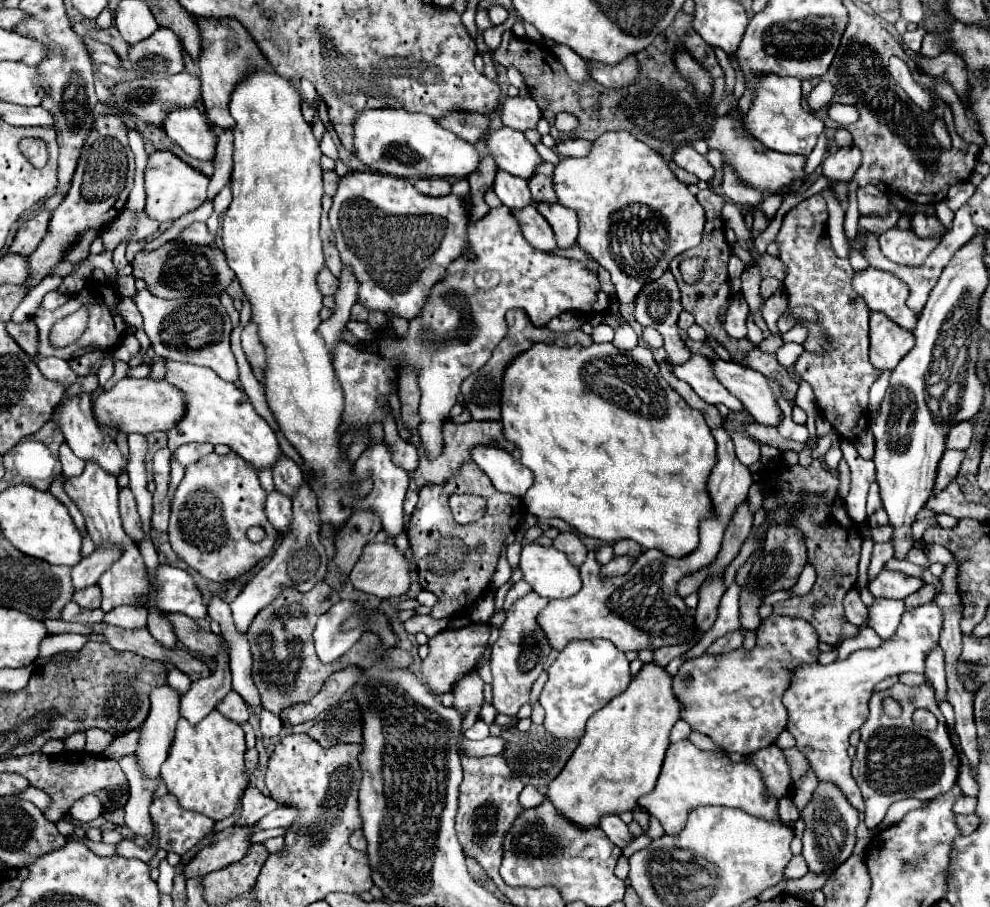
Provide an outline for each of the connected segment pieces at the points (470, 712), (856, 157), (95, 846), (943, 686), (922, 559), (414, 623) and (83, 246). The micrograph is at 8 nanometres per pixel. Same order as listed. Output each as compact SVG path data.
M473 671L467 677L463 677L455 685L453 695L455 695L453 707L457 707L459 711L463 711L467 715L463 721L463 731L465 731L465 729L469 729L469 723L473 723L473 719L479 717L479 709L483 703L483 681L481 681L479 673Z
M847 145L847 147L841 147L835 155L827 155L821 167L823 167L823 175L831 179L851 181L859 165L861 165L861 153L857 145Z
M85 839L85 841L81 841L81 843L85 843L93 853L97 853L97 855L115 855L115 849L117 849L117 845L109 845L109 843L93 843L93 841L89 841L89 839Z
M941 647L933 649L927 657L925 675L933 681L937 691L937 701L947 701L947 683L945 683L945 667L943 667L943 651Z
M913 547L907 554L906 560L919 565L923 568L922 579L923 581L930 581L936 586L936 595L939 595L941 591L941 582L930 572L930 564L928 562L925 552L917 547Z
M421 613L421 615L415 615L413 619L405 621L405 629L407 633L425 633L427 637L433 637L437 635L439 631L447 629L449 625L449 619L435 619L427 613Z
M93 231L93 233L85 233L83 239L79 243L73 245L73 249L67 253L67 261L75 263L75 261L85 261L89 257L89 245L93 243L93 239L99 235L99 231Z

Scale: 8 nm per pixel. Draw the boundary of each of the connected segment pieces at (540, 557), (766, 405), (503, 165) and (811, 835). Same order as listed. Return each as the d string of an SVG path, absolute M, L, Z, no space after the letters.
M529 543L521 549L521 569L535 593L547 599L571 597L581 589L579 569L555 547Z
M721 359L713 361L713 369L723 387L727 387L745 405L755 421L771 427L777 427L783 421L783 411L761 373Z
M509 127L493 131L487 137L485 145L495 157L499 169L521 179L531 179L531 173L535 173L539 163L543 163L541 155L525 139L525 135Z
M821 781L811 797L811 801L801 811L801 819L805 823L803 829L803 859L811 873L821 875L835 871L841 863L845 863L855 847L855 829L859 825L859 813L857 809L843 797L843 791L837 785L831 785L829 781Z

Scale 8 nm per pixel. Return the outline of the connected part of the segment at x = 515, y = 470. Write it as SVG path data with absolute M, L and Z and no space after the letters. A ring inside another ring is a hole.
M477 445L473 449L473 461L501 493L523 497L533 485L533 473L521 465L519 459L513 459L511 453L499 447Z

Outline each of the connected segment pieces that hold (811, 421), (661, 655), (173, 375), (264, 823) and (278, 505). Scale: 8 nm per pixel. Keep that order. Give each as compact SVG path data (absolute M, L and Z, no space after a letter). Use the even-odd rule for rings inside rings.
M802 379L796 394L796 405L807 414L805 425L809 431L809 439L816 437L815 421L819 416L819 410L811 386Z
M673 645L673 647L655 649L655 653L653 653L653 663L659 665L659 667L665 667L671 659L683 655L687 649L691 649L691 645Z
M167 361L165 379L185 391L187 395L187 413L181 423L171 429L169 449L175 451L183 443L211 443L211 445L227 445L239 457L243 457L253 469L273 469L273 465L283 455L279 449L279 441L269 423L257 415L249 397L229 381L223 381L215 371L191 363Z
M283 807L283 809L275 809L271 813L267 813L265 817L261 817L255 825L253 825L253 831L261 831L261 829L275 829L275 827L289 827L295 819L299 811L297 809L289 809L289 807Z
M273 491L267 495L267 505L265 505L265 513L269 523L279 531L279 535L285 535L285 531L291 527L291 499L285 497L279 491Z

